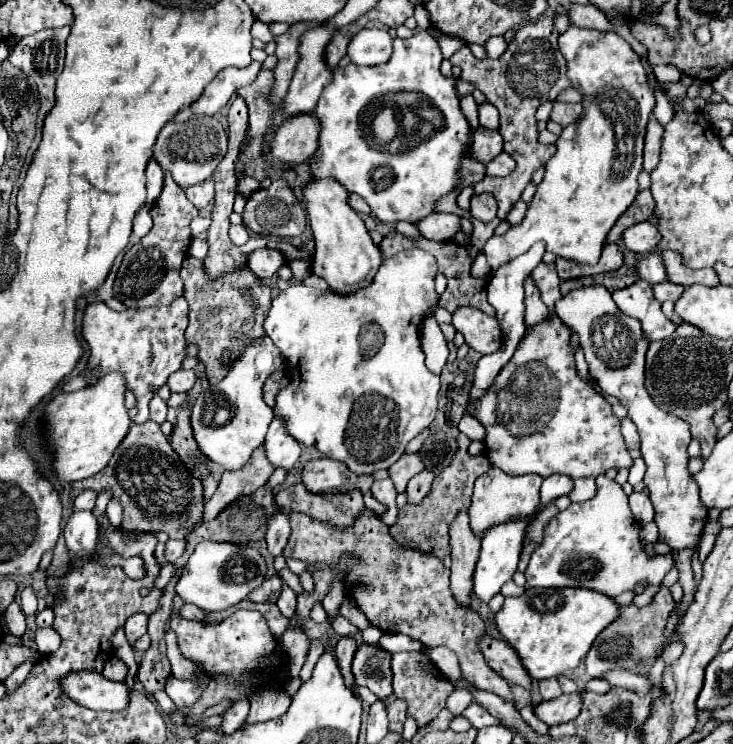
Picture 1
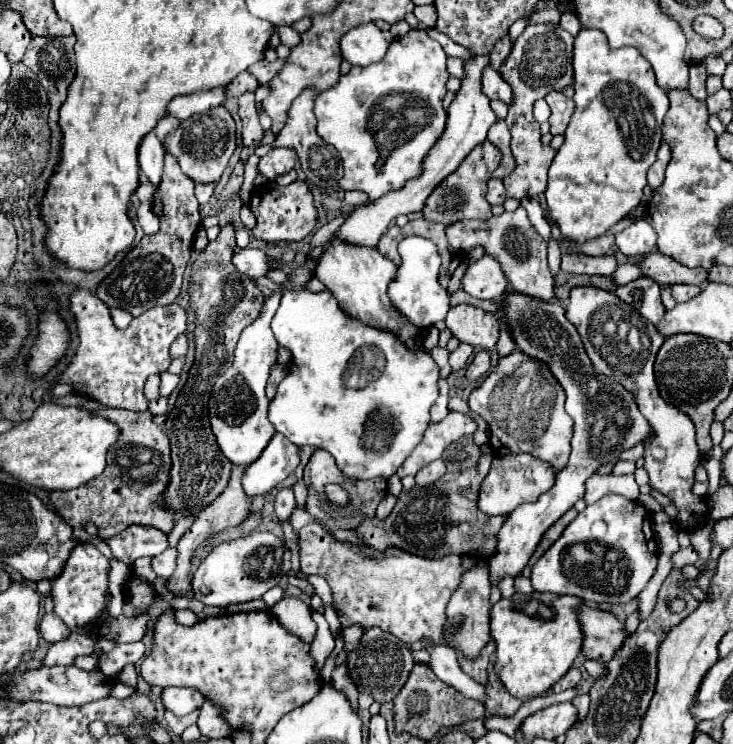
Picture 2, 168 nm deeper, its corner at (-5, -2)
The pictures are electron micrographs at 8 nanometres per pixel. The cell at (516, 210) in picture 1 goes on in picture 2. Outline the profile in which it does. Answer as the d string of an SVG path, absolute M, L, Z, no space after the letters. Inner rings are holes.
M522 206L514 212L492 216L490 220L456 222L446 228L446 236L450 246L454 246L454 250L470 250L474 246L482 246L486 254L490 254L494 260L500 262L500 268L506 274L510 288L522 290L526 294L534 294L536 298L542 300L554 298L554 276L550 274L546 262L546 242L536 232Z

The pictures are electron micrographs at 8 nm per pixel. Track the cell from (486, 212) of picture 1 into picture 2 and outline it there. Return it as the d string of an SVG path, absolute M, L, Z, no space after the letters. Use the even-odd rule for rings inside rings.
M490 178L490 180L488 180L486 200L488 200L492 206L496 206L496 204L504 204L504 200L506 200L506 190L504 190L502 180L498 180L498 178Z

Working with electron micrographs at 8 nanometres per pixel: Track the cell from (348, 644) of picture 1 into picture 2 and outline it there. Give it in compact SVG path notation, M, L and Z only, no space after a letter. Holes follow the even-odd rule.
M346 664L336 666L332 678L334 678L334 688L340 690L340 692L346 696L346 700L354 706L354 710L358 710L358 690L356 690L356 686L350 682L350 676L346 674Z

